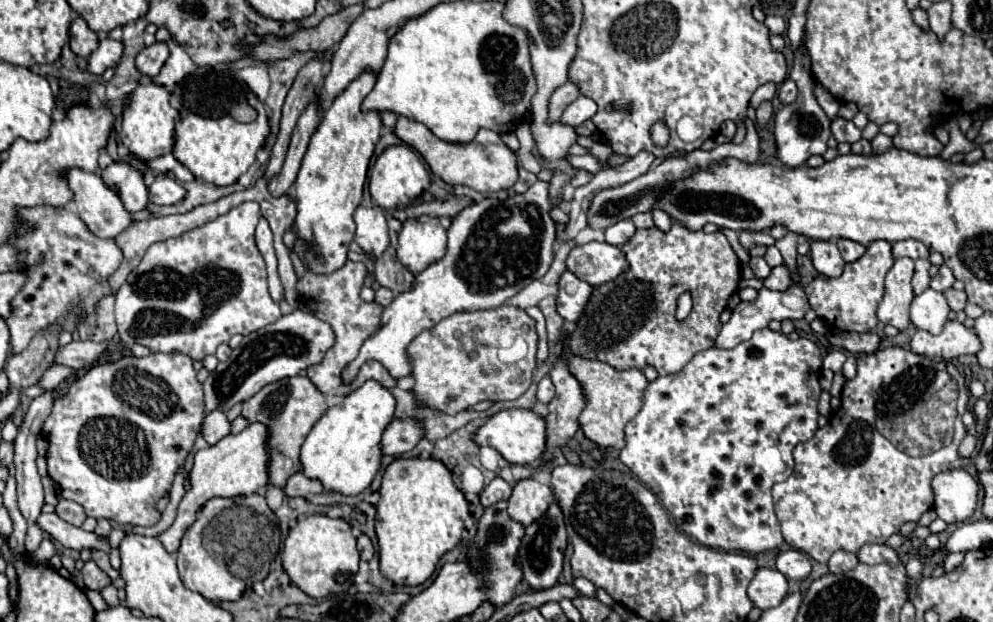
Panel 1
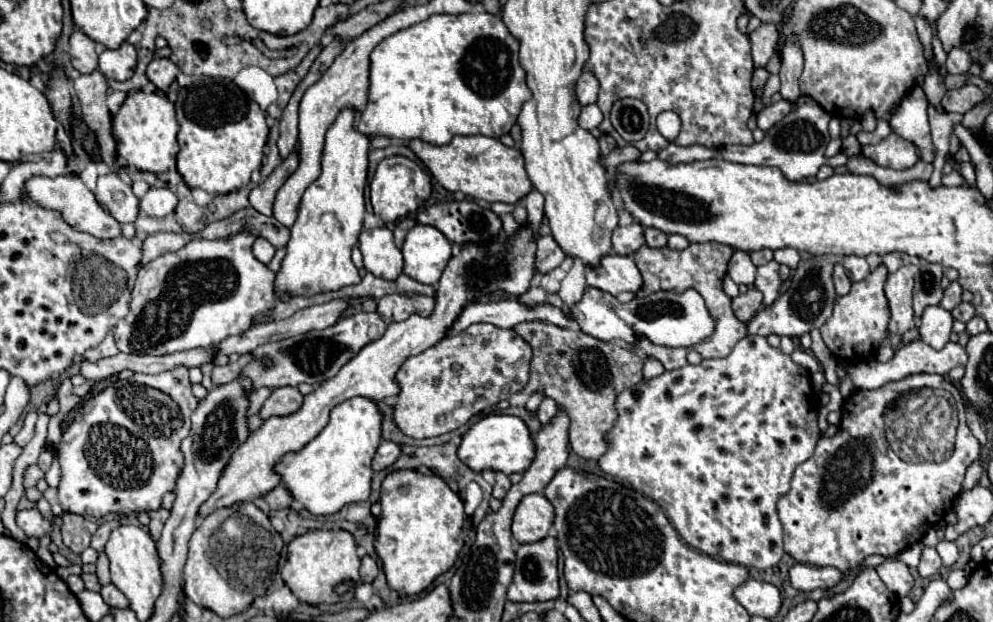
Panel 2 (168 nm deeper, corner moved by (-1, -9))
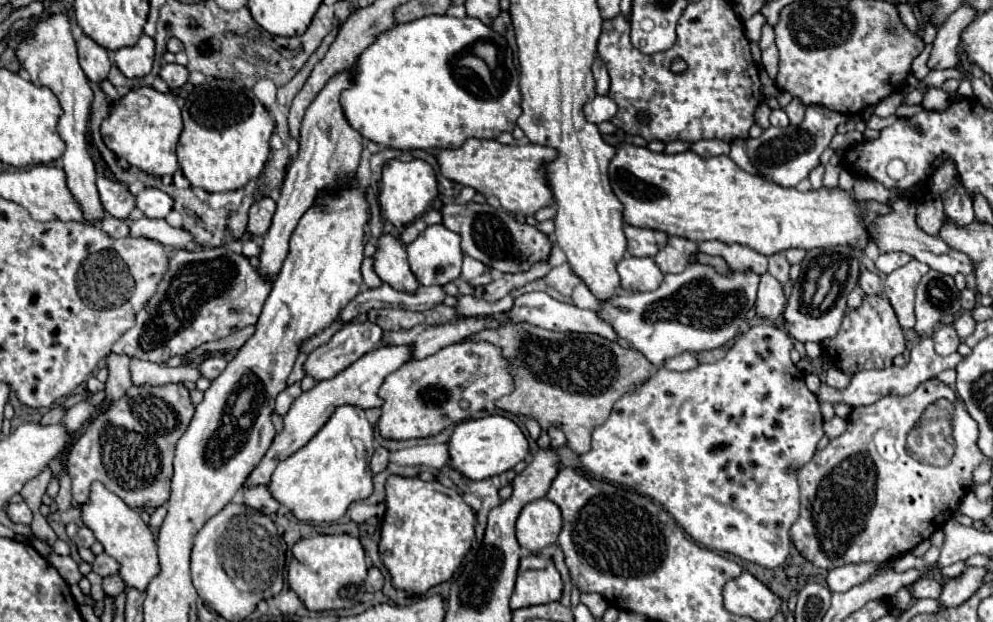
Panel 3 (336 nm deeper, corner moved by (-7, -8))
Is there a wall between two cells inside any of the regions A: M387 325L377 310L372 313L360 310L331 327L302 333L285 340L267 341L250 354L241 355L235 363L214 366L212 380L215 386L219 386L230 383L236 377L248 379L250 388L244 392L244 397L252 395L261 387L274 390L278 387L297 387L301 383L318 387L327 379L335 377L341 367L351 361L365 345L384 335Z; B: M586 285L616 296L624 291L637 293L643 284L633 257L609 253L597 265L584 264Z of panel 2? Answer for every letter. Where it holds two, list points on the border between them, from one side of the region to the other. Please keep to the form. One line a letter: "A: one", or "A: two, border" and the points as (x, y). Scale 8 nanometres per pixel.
A: two, border (250, 353), (251, 358), (240, 369), (237, 376)
B: one

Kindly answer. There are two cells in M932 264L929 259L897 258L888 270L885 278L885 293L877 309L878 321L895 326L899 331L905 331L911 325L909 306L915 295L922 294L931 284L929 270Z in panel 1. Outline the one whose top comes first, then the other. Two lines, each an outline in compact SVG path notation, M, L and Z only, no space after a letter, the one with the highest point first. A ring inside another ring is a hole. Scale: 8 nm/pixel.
M897 258L885 278L885 293L877 309L878 321L905 331L911 325L909 306L915 297L911 286L915 272L913 258Z
M919 258L915 260L915 272L911 281L914 295L922 294L930 286L931 278L928 273L931 266L929 259Z

